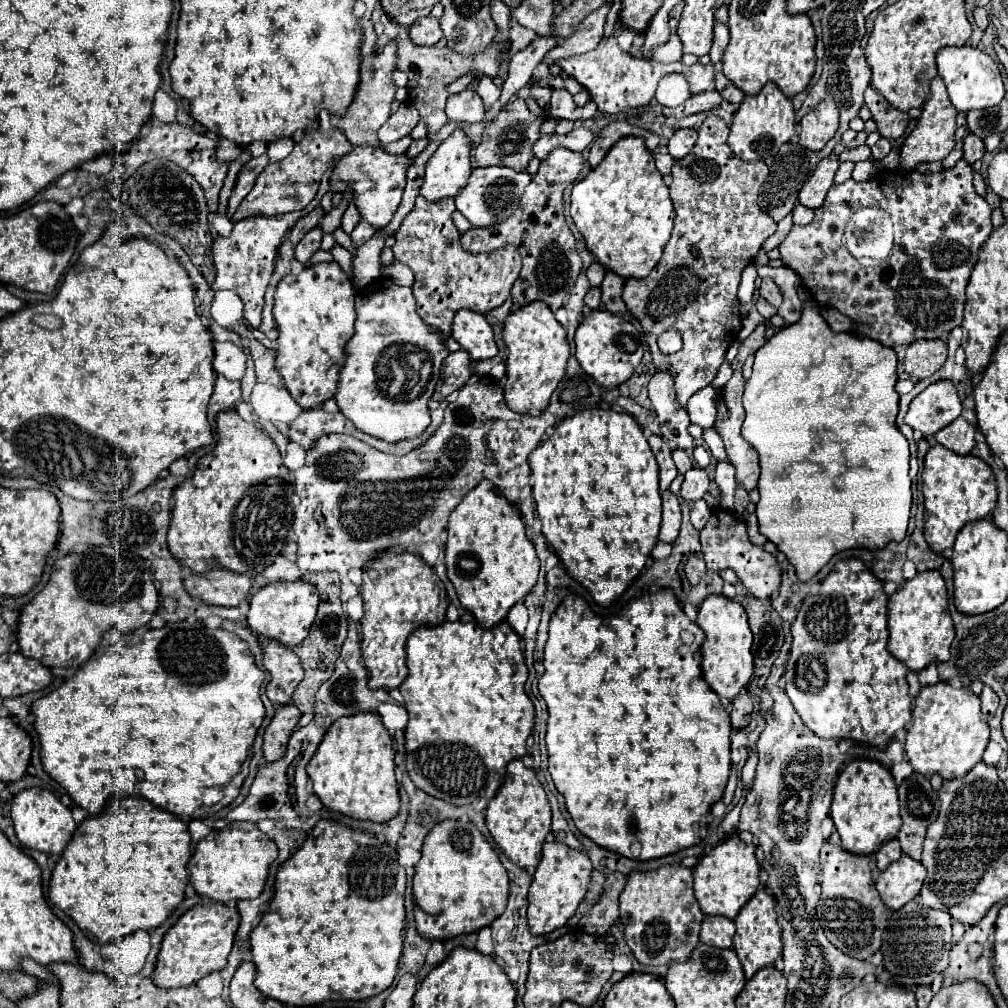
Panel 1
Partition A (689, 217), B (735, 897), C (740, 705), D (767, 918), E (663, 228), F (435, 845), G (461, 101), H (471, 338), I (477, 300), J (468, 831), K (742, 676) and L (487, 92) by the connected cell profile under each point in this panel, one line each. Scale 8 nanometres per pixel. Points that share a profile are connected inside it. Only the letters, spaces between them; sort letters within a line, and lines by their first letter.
A
B
C
D
E
F J
G
H
I
K
L

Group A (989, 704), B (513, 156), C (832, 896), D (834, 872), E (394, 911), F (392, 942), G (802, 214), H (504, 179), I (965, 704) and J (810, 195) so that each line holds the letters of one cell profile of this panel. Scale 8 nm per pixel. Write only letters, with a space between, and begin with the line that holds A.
A
B
C D
E F
G
H
I
J

